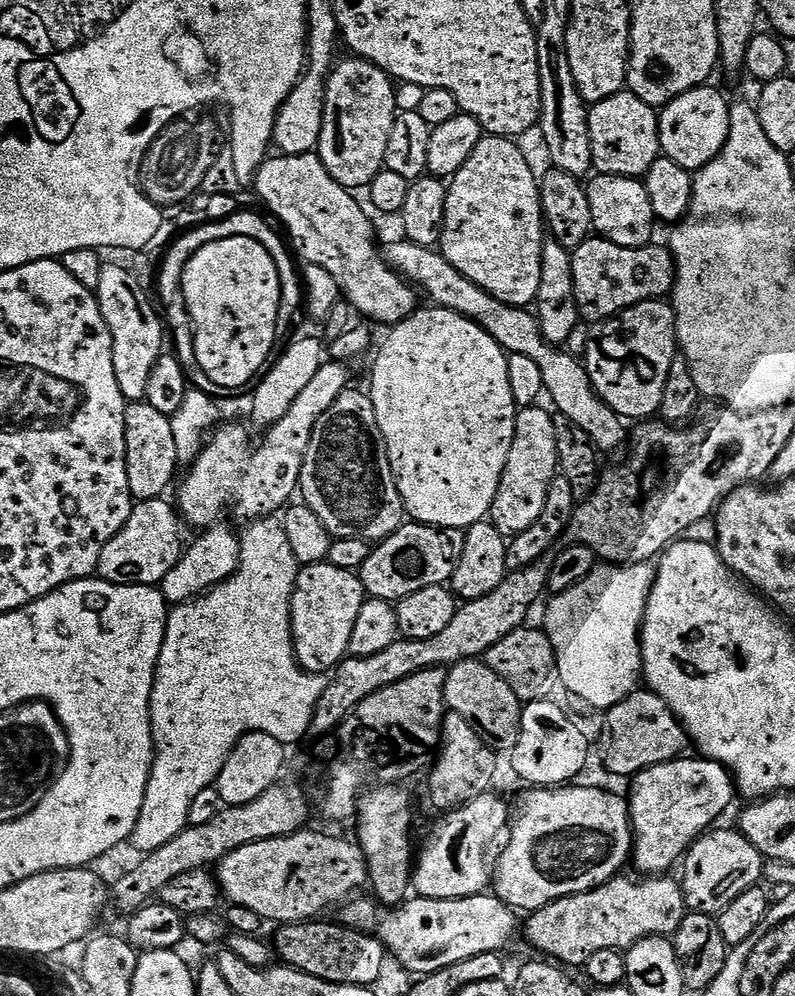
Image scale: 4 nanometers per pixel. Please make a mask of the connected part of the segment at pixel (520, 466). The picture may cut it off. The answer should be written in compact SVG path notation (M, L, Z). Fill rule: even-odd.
M540 407L521 408L517 411L510 458L506 458L506 470L502 474L498 494L492 503L491 523L495 524L506 538L522 534L522 530L530 530L530 526L538 522L542 506L546 506L546 494L550 490L550 482L558 475L560 467L558 434L554 416L551 411L548 413L546 409Z

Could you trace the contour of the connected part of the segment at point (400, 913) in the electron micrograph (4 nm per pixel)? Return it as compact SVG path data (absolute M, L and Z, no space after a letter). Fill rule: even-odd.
M495 894L453 900L409 898L395 907L381 904L376 898L360 899L345 903L339 909L339 919L347 927L365 932L367 936L377 936L385 949L396 955L402 967L417 972L415 975L420 978L458 962L466 962L466 958L474 958L478 954L503 953L504 947L522 932L522 920L519 920L517 909L502 902Z

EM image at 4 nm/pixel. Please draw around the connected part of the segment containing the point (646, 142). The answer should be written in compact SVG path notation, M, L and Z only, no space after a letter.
M625 90L591 105L590 146L592 166L601 176L643 177L662 155L660 150L660 117L651 104L642 102L631 90Z

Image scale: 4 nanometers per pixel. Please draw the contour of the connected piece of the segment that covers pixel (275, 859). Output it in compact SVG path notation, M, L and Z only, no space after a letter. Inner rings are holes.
M301 830L283 836L270 838L250 846L242 846L221 860L218 865L218 887L223 899L229 905L246 906L246 910L254 910L266 922L277 920L277 925L297 924L300 921L315 921L323 917L327 908L335 909L357 895L360 887L369 883L368 862L359 843L351 839L343 840L340 836L327 836L324 832L308 832Z

